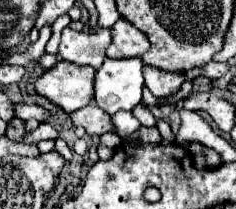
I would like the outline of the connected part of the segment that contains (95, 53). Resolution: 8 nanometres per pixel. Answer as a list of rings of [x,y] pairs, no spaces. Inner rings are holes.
[[[67,26],[63,28],[57,60],[71,62],[77,66],[91,66],[99,70],[99,66],[107,58],[105,50],[109,44],[111,44],[111,30],[77,32]]]

